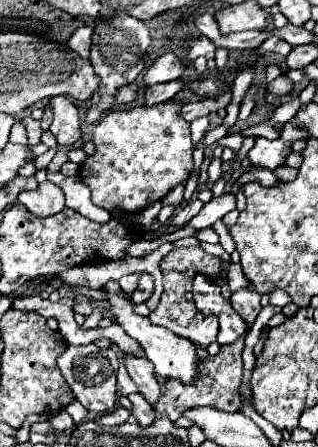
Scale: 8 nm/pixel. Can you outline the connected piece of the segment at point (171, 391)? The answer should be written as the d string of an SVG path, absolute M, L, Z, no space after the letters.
M236 341L230 345L222 345L216 357L208 357L200 361L200 375L194 379L192 387L184 387L180 381L166 381L160 399L156 401L154 409L158 413L166 413L172 421L176 421L186 409L192 407L214 407L220 411L238 411L240 409L240 381L242 381L242 349L244 343Z

